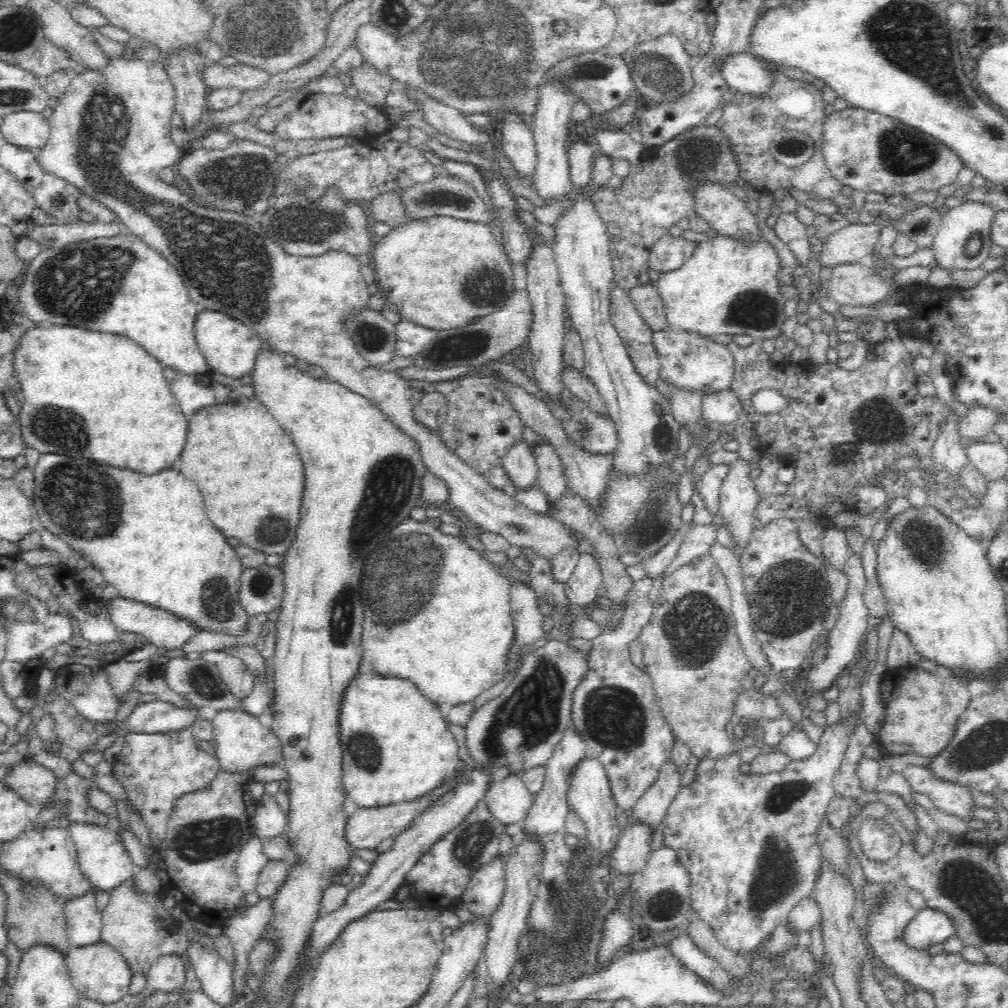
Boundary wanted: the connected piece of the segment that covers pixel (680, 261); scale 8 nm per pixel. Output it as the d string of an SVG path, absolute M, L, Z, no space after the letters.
M664 234L650 246L646 254L646 268L656 270L660 274L680 269L694 254L698 245L699 243L688 241L682 235Z

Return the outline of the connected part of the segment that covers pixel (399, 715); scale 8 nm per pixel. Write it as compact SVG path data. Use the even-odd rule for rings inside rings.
M364 673L357 676L357 680L349 686L341 712L341 741L345 749L346 793L350 803L357 808L378 808L426 799L442 789L461 766L456 739L448 730L438 706L426 700L412 682L400 678Z

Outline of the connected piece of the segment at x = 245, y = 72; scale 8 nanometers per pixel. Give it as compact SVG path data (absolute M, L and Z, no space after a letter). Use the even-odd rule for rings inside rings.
M214 63L206 67L204 80L210 90L235 86L247 91L262 86L270 80L272 75L273 73L269 70L248 66L246 63L237 63L229 67Z

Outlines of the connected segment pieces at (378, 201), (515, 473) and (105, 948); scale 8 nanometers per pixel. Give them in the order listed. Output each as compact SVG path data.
M396 191L383 192L363 204L364 212L370 222L385 222L392 227L401 225L406 220L402 217L402 203L396 197Z
M518 438L503 455L502 464L505 471L512 479L512 483L518 488L526 488L537 480L537 464L535 451L524 438Z
M100 941L90 946L72 946L72 950L64 957L73 987L80 996L102 1005L113 1005L130 992L130 980L134 974L132 966L109 944Z

